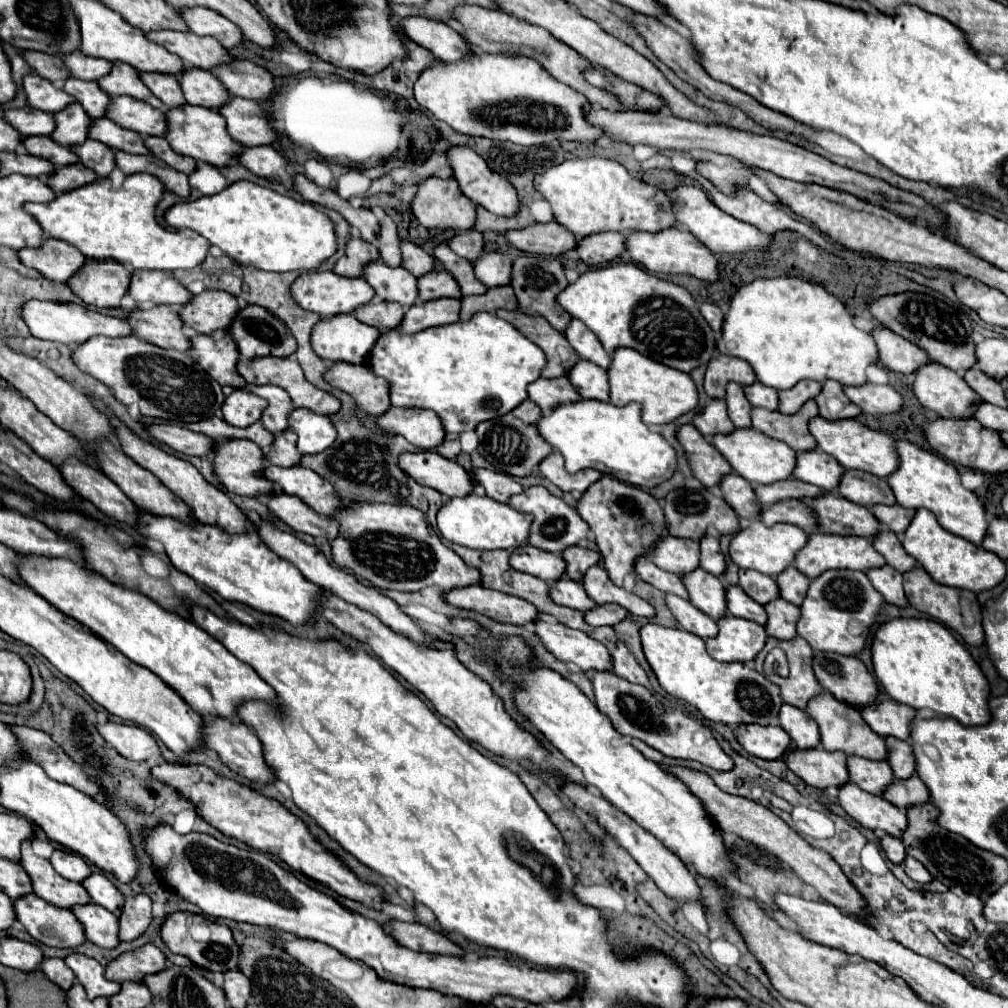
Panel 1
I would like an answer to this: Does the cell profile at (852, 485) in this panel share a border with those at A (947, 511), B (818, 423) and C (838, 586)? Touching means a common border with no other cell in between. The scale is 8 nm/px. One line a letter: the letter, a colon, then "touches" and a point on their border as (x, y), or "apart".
A: touches (892, 490)
B: touches (867, 472)
C: apart

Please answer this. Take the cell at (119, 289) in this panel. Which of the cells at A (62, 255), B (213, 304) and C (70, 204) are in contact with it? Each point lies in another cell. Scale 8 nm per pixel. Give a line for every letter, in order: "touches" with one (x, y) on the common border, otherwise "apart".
A: touches (76, 271)
B: apart
C: touches (110, 259)

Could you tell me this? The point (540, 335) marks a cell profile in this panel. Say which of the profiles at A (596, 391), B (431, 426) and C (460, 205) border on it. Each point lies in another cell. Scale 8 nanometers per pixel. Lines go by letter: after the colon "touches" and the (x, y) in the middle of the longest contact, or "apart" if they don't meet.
A: touches (573, 367)
B: apart
C: apart

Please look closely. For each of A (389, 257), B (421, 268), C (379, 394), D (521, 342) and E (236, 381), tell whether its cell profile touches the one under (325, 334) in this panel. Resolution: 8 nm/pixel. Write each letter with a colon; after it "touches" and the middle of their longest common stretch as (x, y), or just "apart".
A: apart
B: apart
C: touches (349, 363)
D: touches (373, 348)
E: apart

